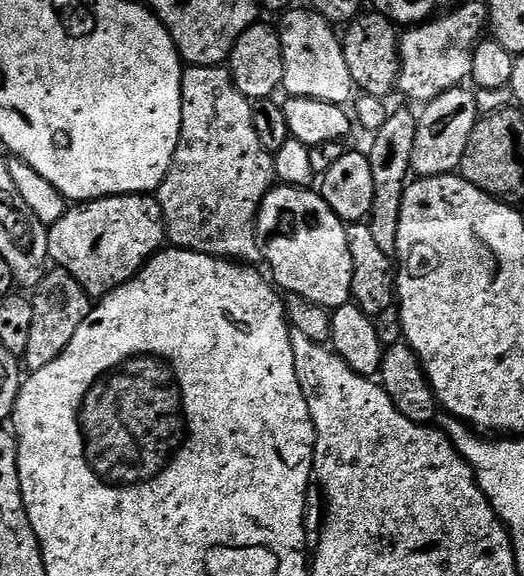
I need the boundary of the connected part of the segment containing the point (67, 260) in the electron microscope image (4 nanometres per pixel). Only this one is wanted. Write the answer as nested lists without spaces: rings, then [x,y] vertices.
[[[131,194],[128,196],[104,196],[101,200],[78,202],[67,207],[63,216],[49,229],[49,259],[57,267],[72,274],[72,278],[76,278],[76,282],[85,290],[87,296],[91,298],[107,296],[120,285],[133,280],[155,251],[167,243],[168,237],[162,215],[158,210],[150,212],[149,204],[150,206],[152,204],[149,195]]]

